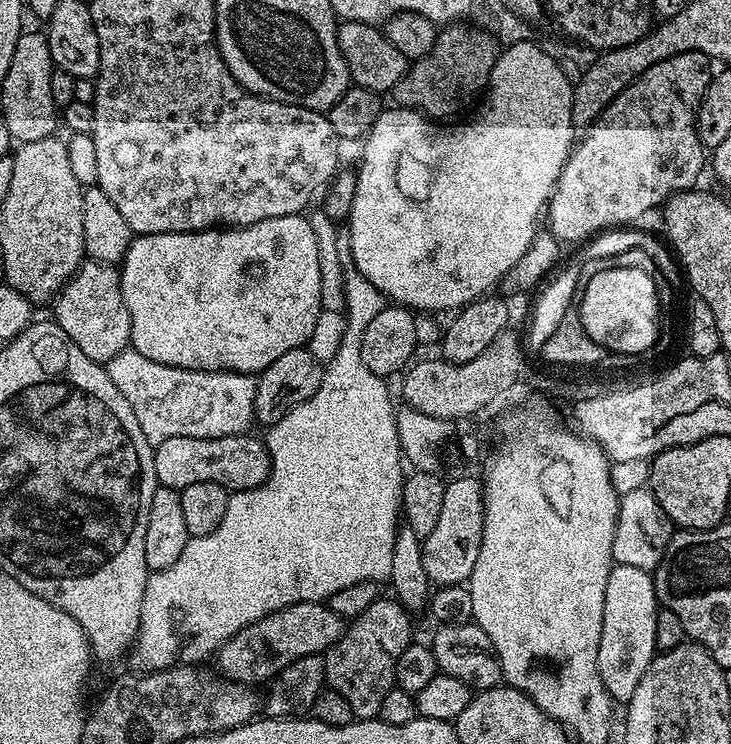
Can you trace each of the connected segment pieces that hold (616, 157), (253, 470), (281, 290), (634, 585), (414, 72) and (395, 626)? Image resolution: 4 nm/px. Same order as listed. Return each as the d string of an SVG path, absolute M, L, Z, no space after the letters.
M687 52L686 54L678 54L674 58L666 58L666 62L658 62L654 66L650 66L650 70L646 70L636 81L630 86L626 86L626 90L622 90L612 101L610 106L606 106L606 110L595 120L593 124L588 125L584 136L579 137L578 143L568 154L568 161L564 164L562 174L558 178L554 189L554 202L549 203L546 208L546 224L553 236L561 242L567 240L579 240L584 242L595 236L596 233L603 232L604 229L619 228L621 226L632 226L647 214L651 208L659 209L668 197L676 192L686 192L693 187L692 184L700 176L700 171L706 168L706 149L702 141L696 133L696 113L700 111L700 103L708 89L708 81L710 79L710 71L708 72L709 57L704 56L701 52Z
M253 434L238 436L223 436L222 438L166 438L166 442L155 445L152 457L154 458L154 474L156 482L162 488L181 489L194 482L218 482L232 492L245 492L256 488L268 481L272 469L272 456L268 453L268 445Z
M303 215L270 218L266 222L251 224L245 228L224 228L223 230L205 230L202 232L163 232L162 234L137 235L126 250L119 265L122 298L130 310L131 347L138 354L166 366L198 370L199 372L246 372L259 374L278 362L282 354L290 350L305 347L308 339L316 332L316 323L320 320L320 244L316 241L316 232L312 224L304 220Z
M613 563L610 578L606 578L606 594L604 595L604 609L602 610L602 638L598 642L598 674L602 678L602 686L606 686L606 690L612 695L613 701L627 702L631 698L634 690L638 690L638 682L642 682L642 674L646 674L646 670L652 665L653 658L658 655L656 639L654 638L654 622L656 621L657 611L658 601L656 599L656 582L653 573L638 570L638 566L622 566Z
M453 22L437 31L434 46L421 60L411 61L407 74L392 89L391 99L429 118L452 116L487 89L497 55L498 41L491 32L468 22Z
M377 598L362 610L362 614L351 617L342 638L334 642L324 658L324 679L327 687L350 702L356 720L370 720L380 715L382 698L396 687L396 667L402 650L413 643L412 620L407 608L395 598Z

